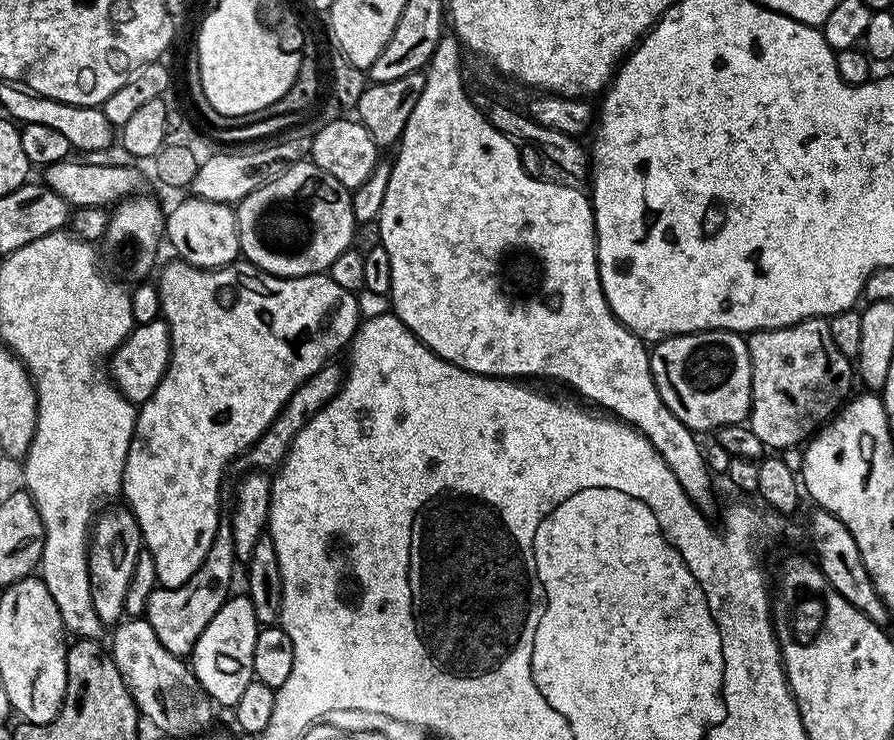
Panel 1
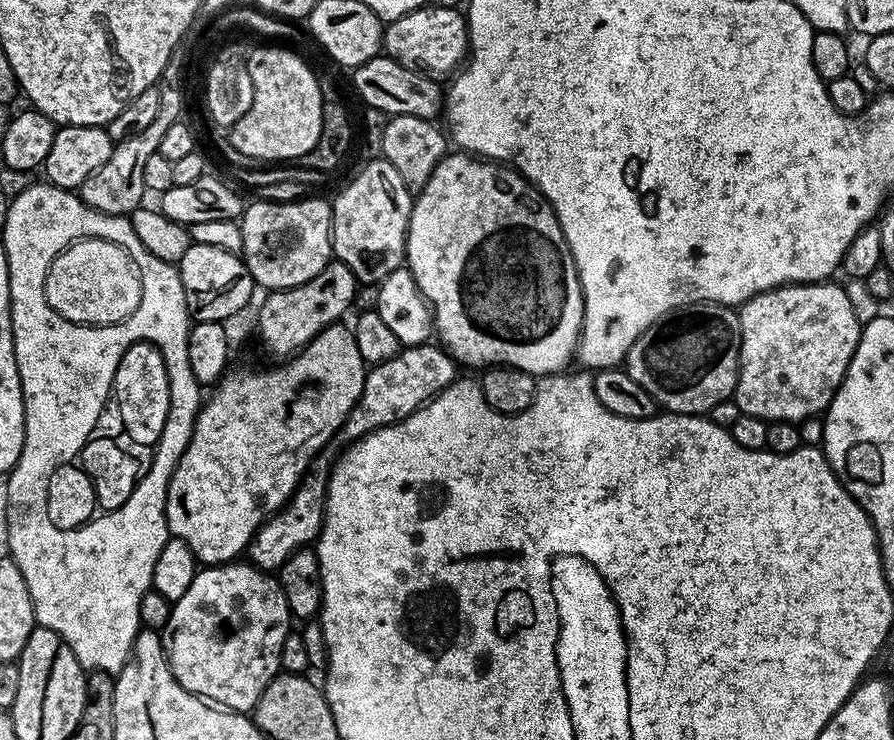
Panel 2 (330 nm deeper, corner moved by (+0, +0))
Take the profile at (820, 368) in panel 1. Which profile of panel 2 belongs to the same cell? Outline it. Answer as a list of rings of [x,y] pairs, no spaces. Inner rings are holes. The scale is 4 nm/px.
[[[817,282],[814,284],[786,284],[783,288],[771,288],[768,292],[760,292],[756,296],[751,296],[746,303],[739,305],[738,315],[740,317],[740,373],[736,379],[736,390],[734,399],[739,406],[741,413],[754,418],[762,418],[766,421],[790,420],[799,422],[809,420],[812,416],[820,416],[827,413],[828,407],[832,405],[832,400],[839,390],[840,384],[844,380],[846,370],[852,361],[854,350],[860,341],[861,321],[856,321],[856,308],[852,305],[852,300],[848,297],[848,292],[844,288],[839,288],[833,282]]]

